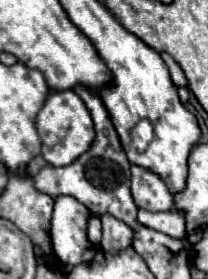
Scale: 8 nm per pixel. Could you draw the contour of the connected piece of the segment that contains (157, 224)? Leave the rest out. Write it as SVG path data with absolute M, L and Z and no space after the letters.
M139 210L137 220L143 226L149 226L157 232L163 232L171 238L179 238L187 242L187 230L185 230L185 216L179 214L177 210L167 210L167 212L147 212Z

